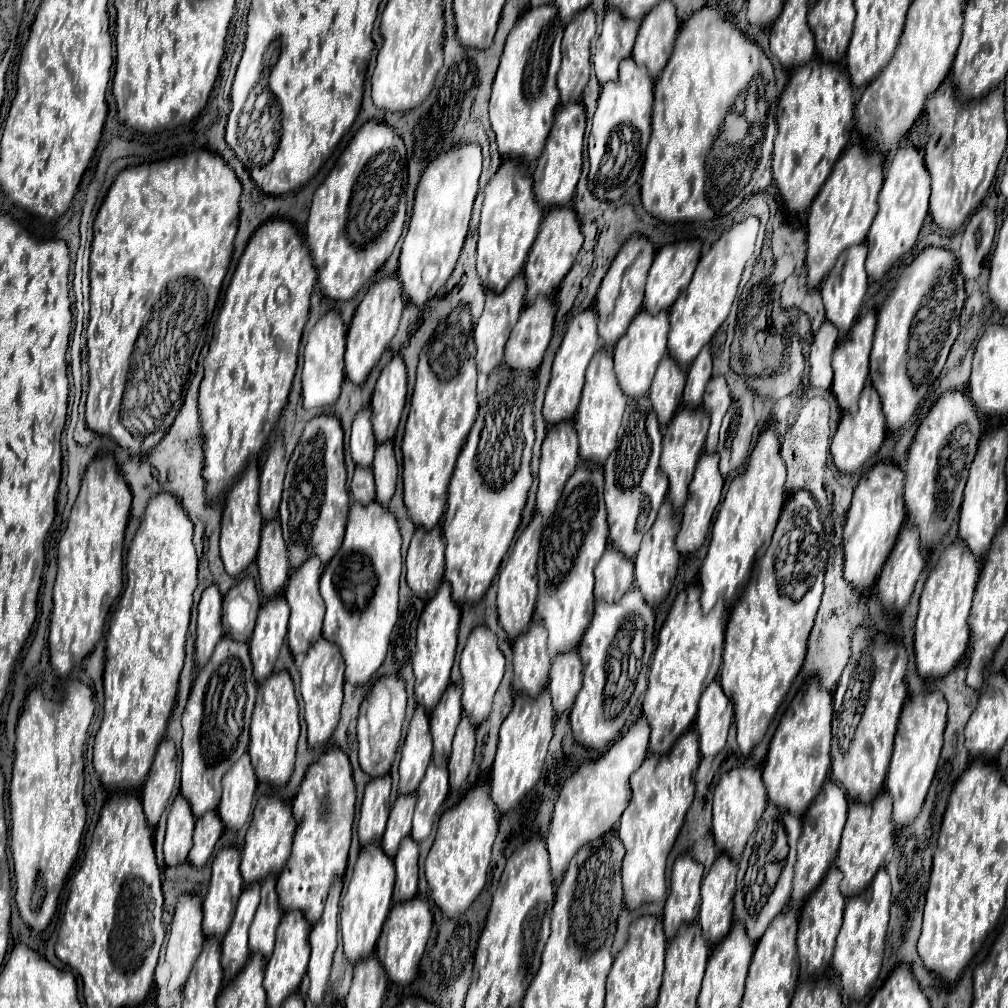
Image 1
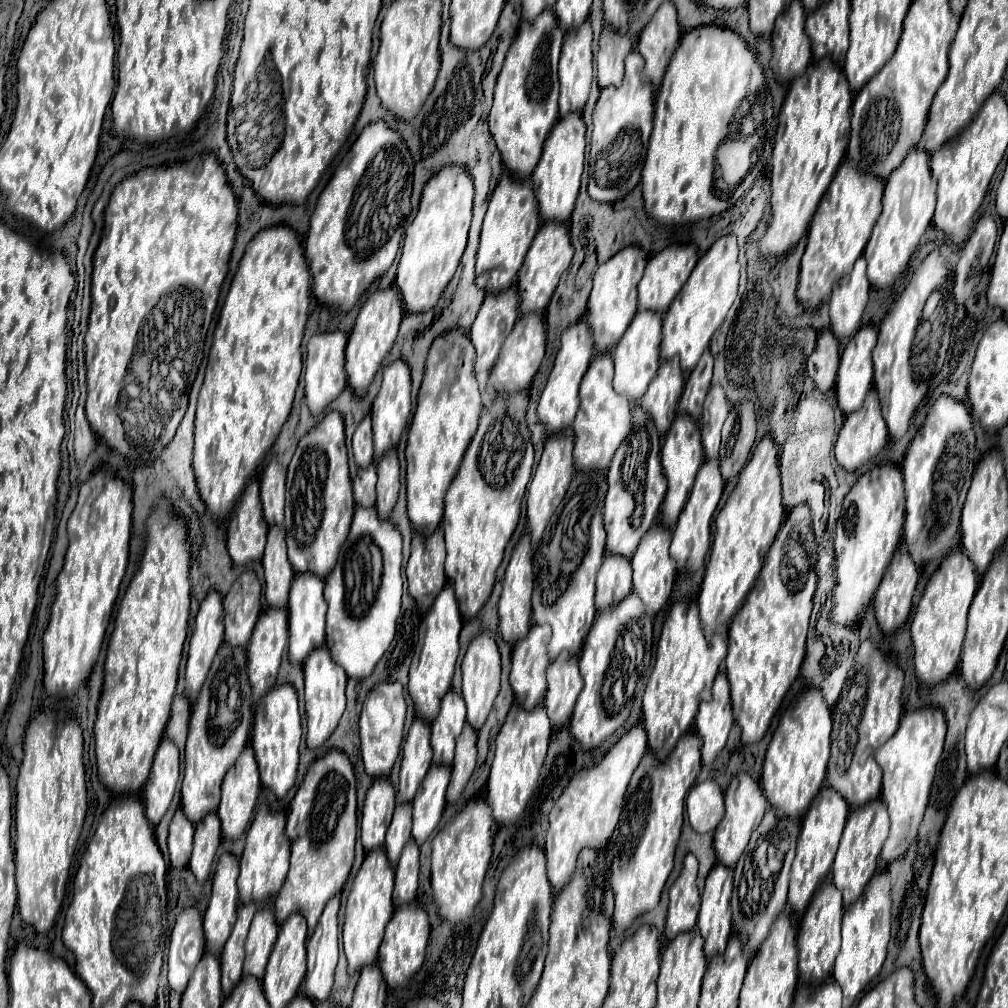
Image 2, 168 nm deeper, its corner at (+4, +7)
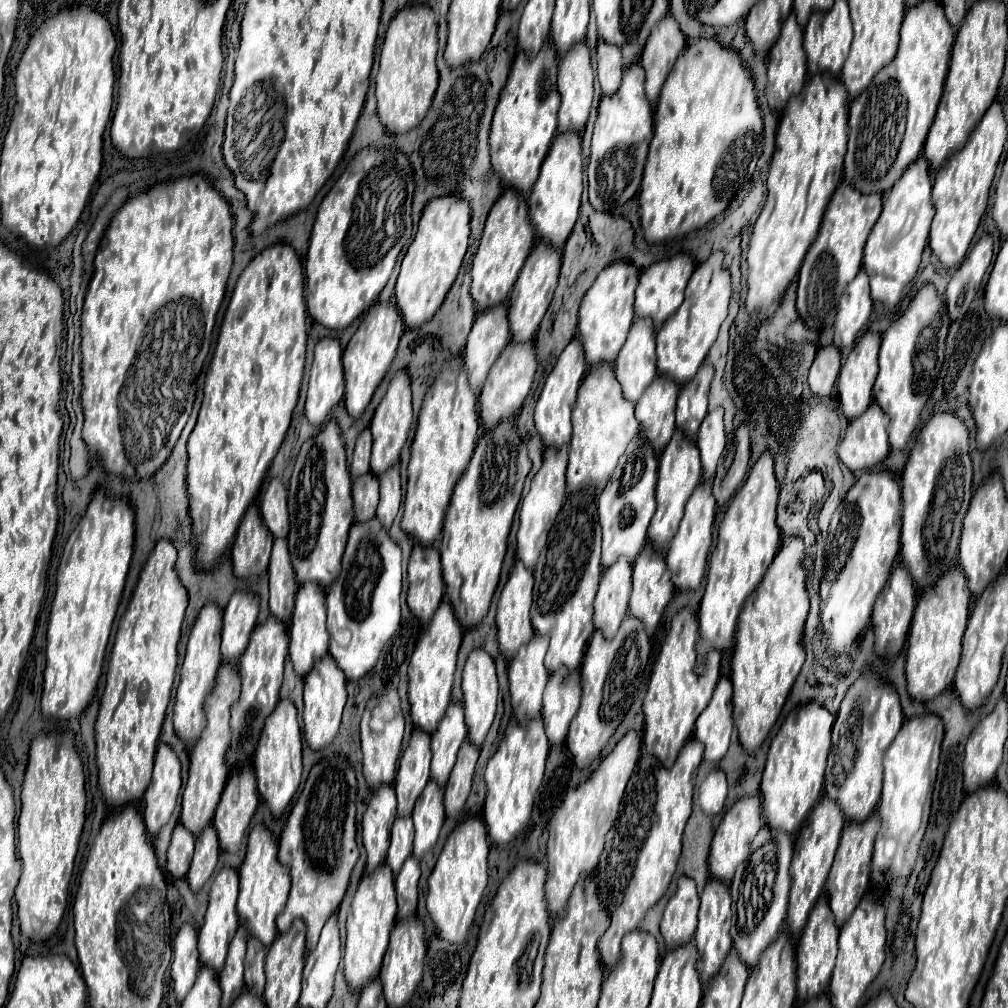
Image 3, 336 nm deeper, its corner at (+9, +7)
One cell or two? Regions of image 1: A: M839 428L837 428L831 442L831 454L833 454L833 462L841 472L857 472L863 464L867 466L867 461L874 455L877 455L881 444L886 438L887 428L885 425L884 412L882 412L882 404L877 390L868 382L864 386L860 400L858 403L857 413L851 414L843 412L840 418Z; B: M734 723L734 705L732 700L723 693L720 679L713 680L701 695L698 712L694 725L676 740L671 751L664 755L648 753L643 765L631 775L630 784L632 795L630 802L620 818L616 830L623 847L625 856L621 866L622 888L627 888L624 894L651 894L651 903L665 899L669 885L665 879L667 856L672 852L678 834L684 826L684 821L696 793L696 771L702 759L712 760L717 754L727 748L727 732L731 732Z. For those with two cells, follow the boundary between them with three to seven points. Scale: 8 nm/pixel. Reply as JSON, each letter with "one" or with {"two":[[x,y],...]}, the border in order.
{"A":"one","B":{"two":[[693,725],[698,735],[699,752],[703,757]]}}

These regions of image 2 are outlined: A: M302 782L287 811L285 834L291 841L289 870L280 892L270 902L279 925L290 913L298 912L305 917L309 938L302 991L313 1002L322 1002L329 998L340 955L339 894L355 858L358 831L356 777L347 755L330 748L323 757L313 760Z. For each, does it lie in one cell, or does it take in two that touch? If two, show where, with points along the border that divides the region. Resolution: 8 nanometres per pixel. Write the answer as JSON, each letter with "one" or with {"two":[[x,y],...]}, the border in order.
{"A":{"two":[[338,894],[335,894],[324,905],[309,937]]}}

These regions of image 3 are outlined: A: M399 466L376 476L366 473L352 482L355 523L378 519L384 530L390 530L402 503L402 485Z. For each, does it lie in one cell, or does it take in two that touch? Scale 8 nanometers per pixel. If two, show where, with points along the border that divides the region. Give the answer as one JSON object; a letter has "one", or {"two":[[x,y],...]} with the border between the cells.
{"A":{"two":[[378,476],[378,504],[374,513],[375,517]]}}

